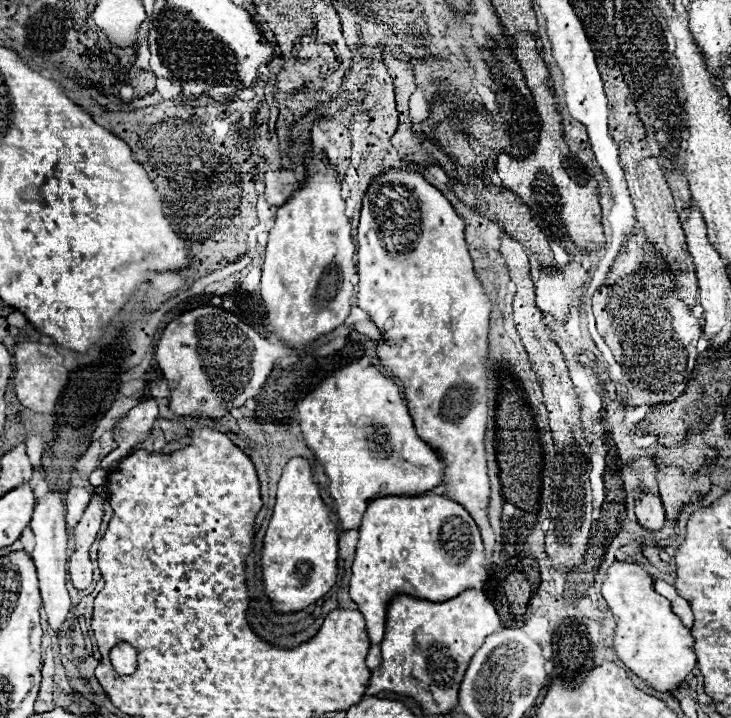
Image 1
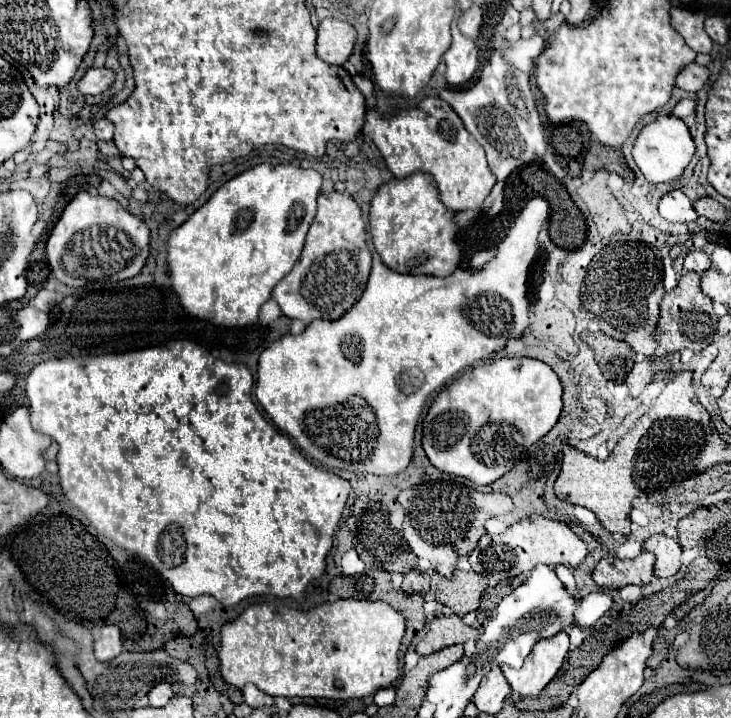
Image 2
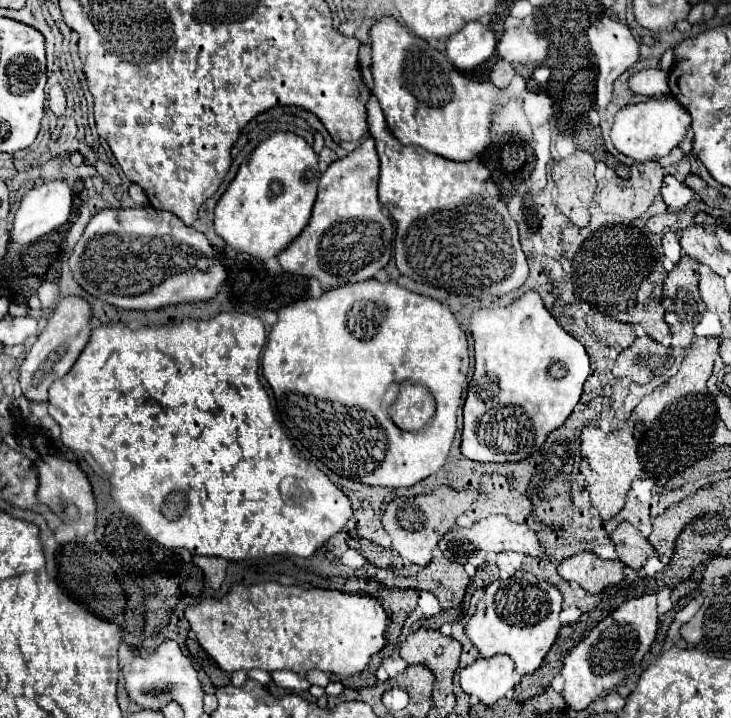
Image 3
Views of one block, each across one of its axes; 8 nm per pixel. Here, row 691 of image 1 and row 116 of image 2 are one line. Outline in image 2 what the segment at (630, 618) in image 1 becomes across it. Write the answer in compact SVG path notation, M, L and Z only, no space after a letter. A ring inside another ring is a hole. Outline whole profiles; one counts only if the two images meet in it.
M658 116L656 120L652 120L650 124L646 124L632 148L632 156L634 162L638 164L638 168L642 170L642 174L646 176L648 182L672 182L676 180L684 168L688 166L690 158L694 154L694 142L690 138L688 126L684 124L684 120L676 118L676 116Z

